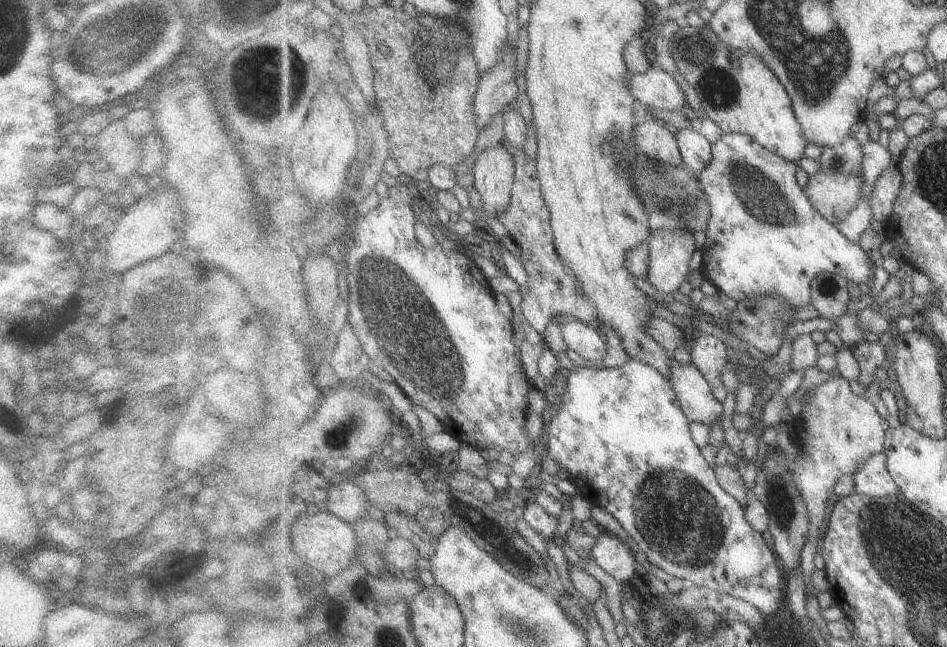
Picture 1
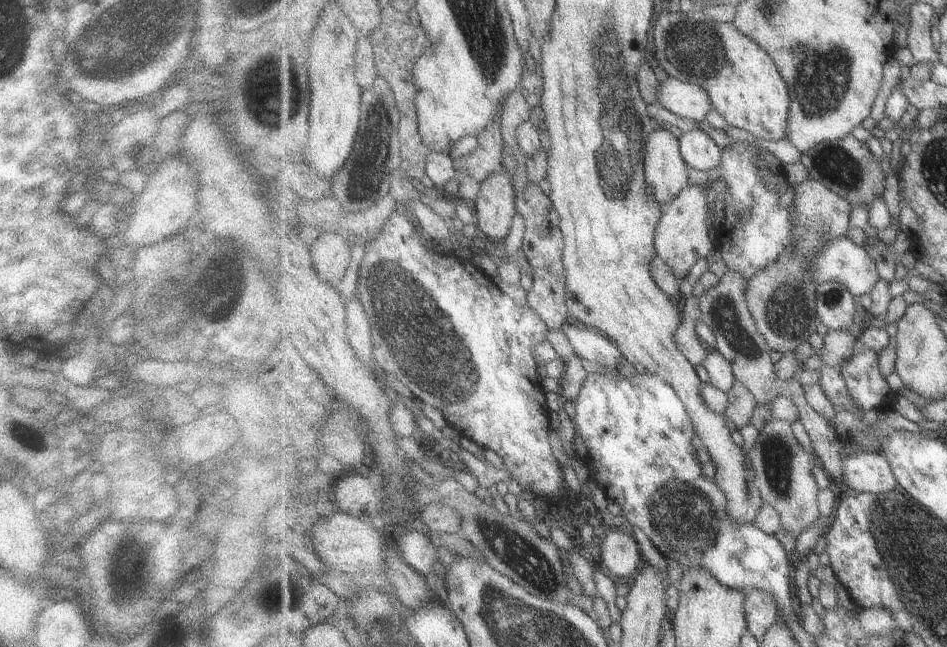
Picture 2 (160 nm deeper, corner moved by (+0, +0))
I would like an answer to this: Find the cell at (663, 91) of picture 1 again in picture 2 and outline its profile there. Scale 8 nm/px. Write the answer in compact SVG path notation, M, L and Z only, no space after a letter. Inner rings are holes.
M667 76L661 80L658 102L667 110L696 121L705 121L707 114L715 110L714 102L702 86L682 81L678 77Z

